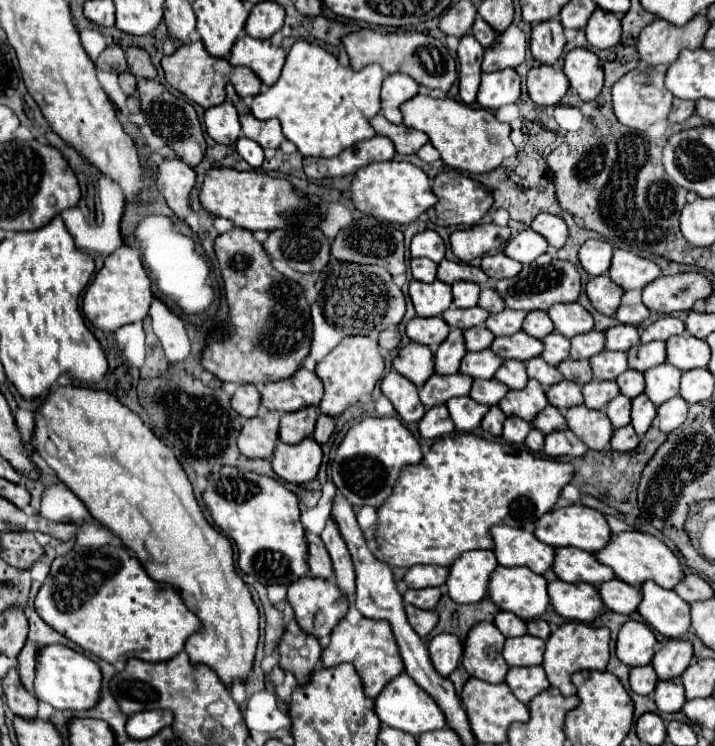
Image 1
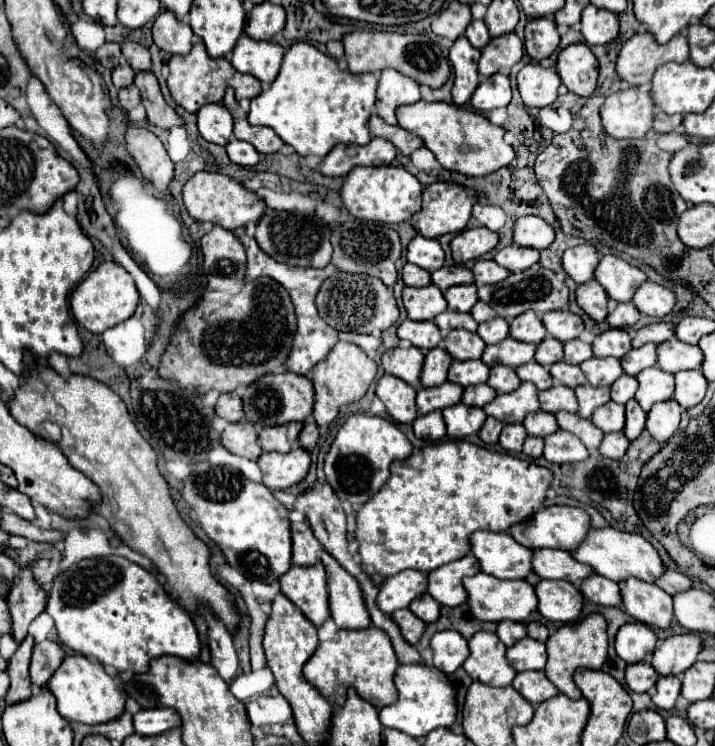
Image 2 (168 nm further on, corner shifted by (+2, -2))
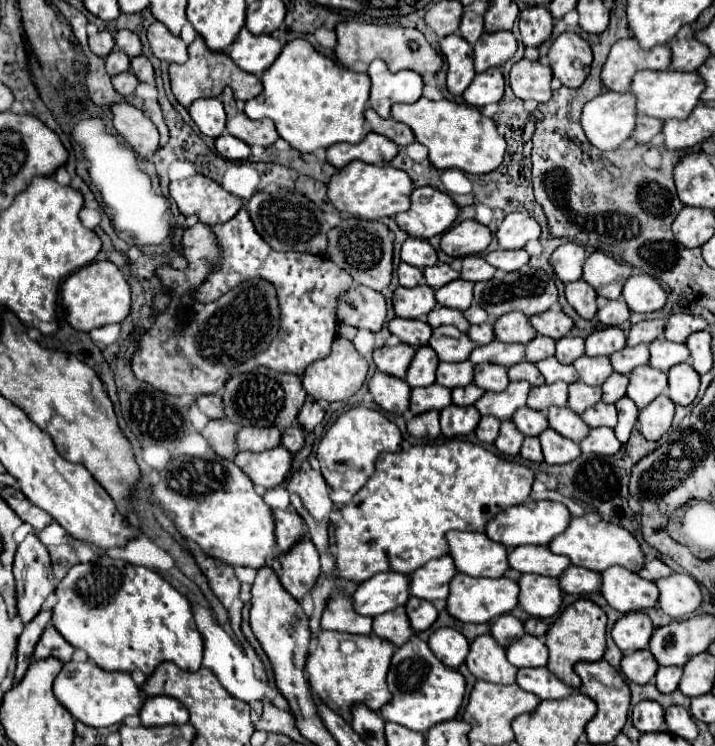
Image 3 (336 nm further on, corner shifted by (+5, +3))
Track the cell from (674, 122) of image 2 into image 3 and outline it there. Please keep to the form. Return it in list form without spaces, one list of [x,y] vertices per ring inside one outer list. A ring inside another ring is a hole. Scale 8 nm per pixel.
[[[639,115],[637,117],[637,125],[631,133],[631,139],[635,143],[649,143],[659,131],[661,131],[661,121],[659,119],[653,119],[653,117],[645,117],[645,115]]]

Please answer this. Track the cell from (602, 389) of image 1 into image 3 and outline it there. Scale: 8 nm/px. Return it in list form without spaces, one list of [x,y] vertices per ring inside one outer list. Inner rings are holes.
[[[575,381],[569,385],[569,409],[577,415],[593,407],[597,401],[601,401],[601,387],[591,387],[583,381]]]

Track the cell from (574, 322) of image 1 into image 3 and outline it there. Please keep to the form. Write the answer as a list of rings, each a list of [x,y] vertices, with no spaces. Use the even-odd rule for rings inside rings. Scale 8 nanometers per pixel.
[[[545,311],[541,315],[533,315],[529,317],[529,323],[539,335],[551,337],[555,341],[565,337],[573,327],[573,321],[563,311]]]

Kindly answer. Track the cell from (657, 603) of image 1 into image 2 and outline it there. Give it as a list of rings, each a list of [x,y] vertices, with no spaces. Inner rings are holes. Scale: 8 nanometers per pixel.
[[[628,578],[622,582],[622,604],[626,614],[654,628],[670,628],[674,620],[672,596],[666,594],[656,584],[648,584],[638,578]]]

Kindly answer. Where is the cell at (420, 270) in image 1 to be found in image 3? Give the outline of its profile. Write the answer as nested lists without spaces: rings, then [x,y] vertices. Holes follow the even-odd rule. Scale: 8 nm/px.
[[[403,261],[397,267],[397,275],[399,275],[401,287],[417,287],[419,283],[423,283],[423,271],[413,267],[413,265],[407,265]]]

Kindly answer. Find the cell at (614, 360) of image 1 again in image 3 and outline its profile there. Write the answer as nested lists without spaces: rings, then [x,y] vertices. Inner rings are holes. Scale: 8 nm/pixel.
[[[583,355],[573,363],[573,367],[579,373],[579,379],[587,385],[603,385],[605,379],[613,373],[613,367],[609,363],[609,357],[589,357]]]

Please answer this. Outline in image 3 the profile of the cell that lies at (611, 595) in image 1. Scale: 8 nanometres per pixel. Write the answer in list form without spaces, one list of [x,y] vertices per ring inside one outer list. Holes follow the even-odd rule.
[[[569,565],[565,573],[557,577],[557,581],[561,591],[569,595],[587,595],[601,589],[601,573],[589,571],[585,567],[575,567],[575,565]]]

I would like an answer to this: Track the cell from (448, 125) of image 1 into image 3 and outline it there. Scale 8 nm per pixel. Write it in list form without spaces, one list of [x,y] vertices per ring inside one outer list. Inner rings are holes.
[[[421,97],[417,103],[403,105],[397,103],[391,109],[393,119],[409,125],[415,133],[415,139],[429,149],[429,161],[437,169],[459,169],[459,167],[485,167],[485,169],[461,169],[465,173],[483,175],[497,169],[505,155],[505,139],[497,133],[493,119],[481,115],[479,109],[469,105],[459,105],[449,99],[429,101]]]

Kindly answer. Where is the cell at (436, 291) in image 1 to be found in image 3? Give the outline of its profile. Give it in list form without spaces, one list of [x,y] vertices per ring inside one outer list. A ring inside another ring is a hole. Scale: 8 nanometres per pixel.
[[[417,285],[411,289],[397,287],[393,293],[393,309],[405,319],[425,319],[435,305],[435,293],[429,285]]]

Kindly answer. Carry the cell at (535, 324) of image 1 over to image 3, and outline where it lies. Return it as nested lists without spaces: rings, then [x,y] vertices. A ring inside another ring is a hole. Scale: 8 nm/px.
[[[521,311],[507,313],[505,317],[497,317],[493,323],[495,339],[503,343],[529,343],[537,331],[531,327],[529,319],[521,315]]]

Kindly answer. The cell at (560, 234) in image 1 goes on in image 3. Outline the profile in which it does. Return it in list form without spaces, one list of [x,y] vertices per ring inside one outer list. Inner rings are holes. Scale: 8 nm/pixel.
[[[509,213],[495,233],[501,249],[523,249],[527,241],[539,239],[539,235],[541,227],[527,213]]]

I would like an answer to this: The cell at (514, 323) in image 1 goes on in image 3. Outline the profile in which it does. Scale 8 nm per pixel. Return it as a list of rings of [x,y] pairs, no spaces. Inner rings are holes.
[[[491,323],[471,325],[467,331],[467,337],[477,345],[487,345],[489,341],[493,341],[493,325]]]

